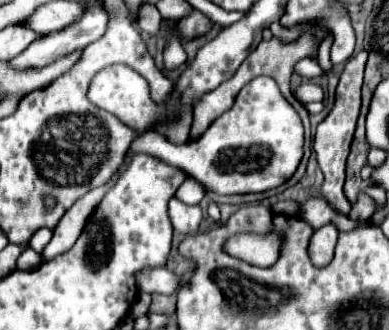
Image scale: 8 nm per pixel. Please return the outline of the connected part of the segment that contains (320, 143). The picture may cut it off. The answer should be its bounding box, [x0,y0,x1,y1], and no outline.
[314,50,366,214]

